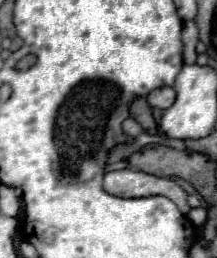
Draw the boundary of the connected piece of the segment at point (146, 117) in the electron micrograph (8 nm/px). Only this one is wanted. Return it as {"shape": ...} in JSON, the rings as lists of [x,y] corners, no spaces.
{"shape":[[[138,97],[132,105],[130,105],[130,115],[144,127],[144,131],[148,133],[156,133],[156,123],[154,123],[154,117],[152,117],[152,109],[146,101],[146,97]]]}

